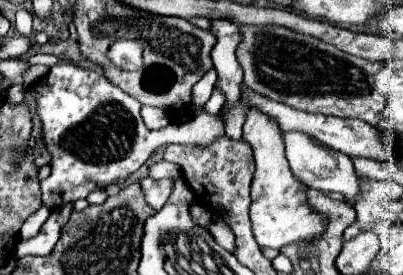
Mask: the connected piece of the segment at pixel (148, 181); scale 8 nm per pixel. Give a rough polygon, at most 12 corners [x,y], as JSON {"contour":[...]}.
{"contour":[[140,180],[146,202],[160,210],[174,180]]}

